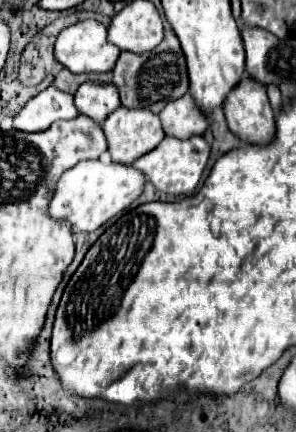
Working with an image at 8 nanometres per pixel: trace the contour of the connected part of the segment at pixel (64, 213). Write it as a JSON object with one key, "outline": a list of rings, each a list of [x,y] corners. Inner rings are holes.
{"outline":[[[103,160],[79,162],[75,168],[63,172],[53,188],[53,196],[49,198],[49,218],[57,222],[67,220],[71,228],[79,232],[93,232],[109,218],[125,210],[143,192],[143,184],[145,176],[141,176],[141,172],[137,172],[133,166],[121,166]]]}

